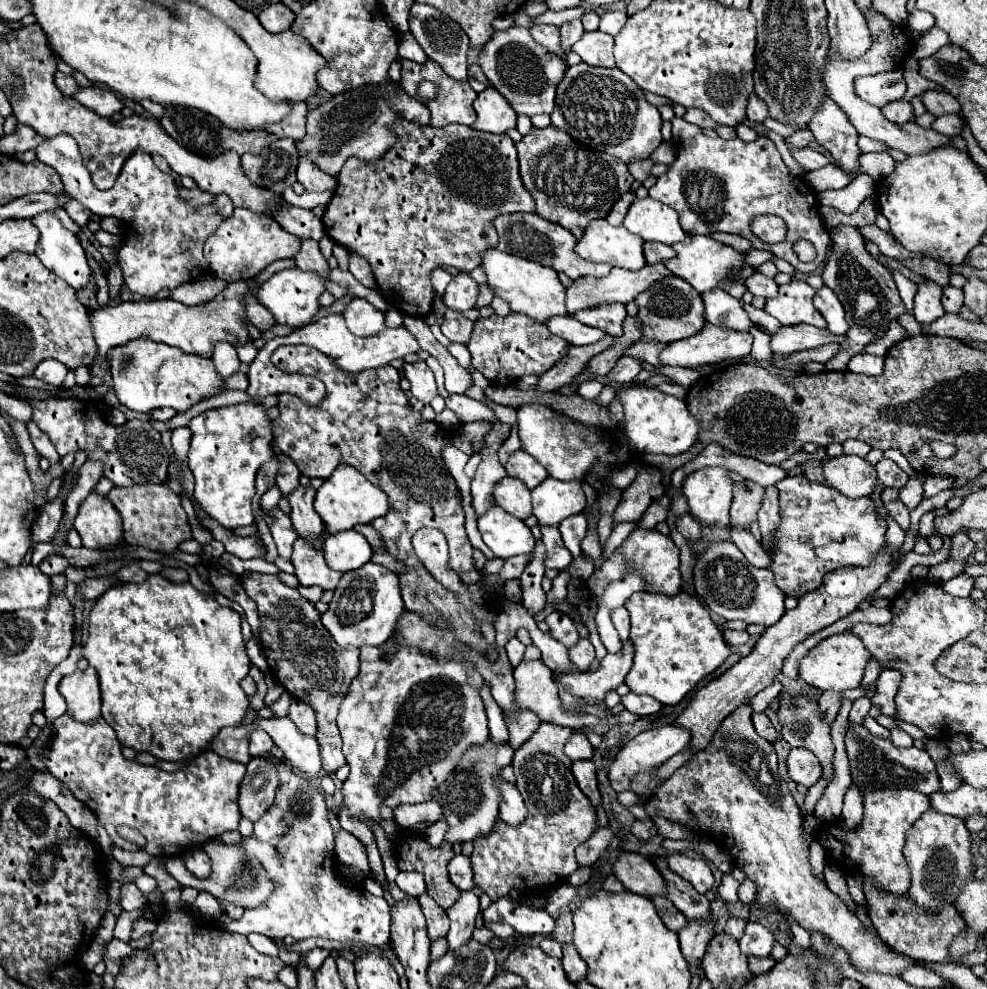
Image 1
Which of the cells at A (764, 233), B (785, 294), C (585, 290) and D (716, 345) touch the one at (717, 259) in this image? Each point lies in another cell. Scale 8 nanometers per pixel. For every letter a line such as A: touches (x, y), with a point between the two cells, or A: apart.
A: apart
B: apart
C: touches (668, 268)
D: apart

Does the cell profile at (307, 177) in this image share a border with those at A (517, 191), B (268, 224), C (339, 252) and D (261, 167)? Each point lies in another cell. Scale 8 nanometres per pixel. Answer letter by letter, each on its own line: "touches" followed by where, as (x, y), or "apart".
A: touches (335, 184)
B: apart
C: apart
D: touches (296, 169)

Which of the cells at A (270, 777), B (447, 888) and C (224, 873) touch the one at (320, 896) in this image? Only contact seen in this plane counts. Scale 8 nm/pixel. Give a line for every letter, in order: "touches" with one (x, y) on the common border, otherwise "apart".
A: touches (275, 793)
B: apart
C: touches (266, 873)

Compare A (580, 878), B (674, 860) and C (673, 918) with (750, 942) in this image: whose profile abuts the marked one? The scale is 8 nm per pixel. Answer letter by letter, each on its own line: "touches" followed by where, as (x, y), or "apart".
A: apart
B: apart
C: apart

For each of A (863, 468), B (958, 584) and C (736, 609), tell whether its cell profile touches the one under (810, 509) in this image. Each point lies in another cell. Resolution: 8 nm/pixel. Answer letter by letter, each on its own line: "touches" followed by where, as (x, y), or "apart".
A: touches (845, 493)
B: apart
C: touches (776, 584)

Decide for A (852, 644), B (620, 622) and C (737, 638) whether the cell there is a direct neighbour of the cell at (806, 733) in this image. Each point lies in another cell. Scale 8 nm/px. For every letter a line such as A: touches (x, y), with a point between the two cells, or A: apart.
A: touches (808, 682)
B: apart
C: apart

